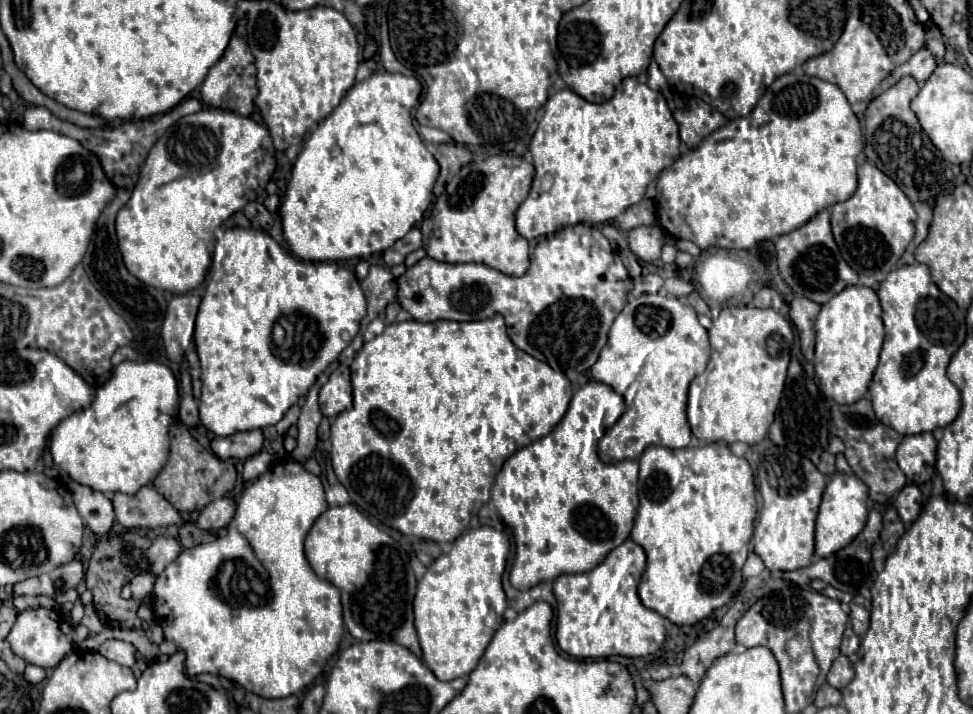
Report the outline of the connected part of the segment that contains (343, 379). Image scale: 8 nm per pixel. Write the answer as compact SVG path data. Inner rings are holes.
M349 367L335 369L319 391L319 407L325 417L335 417L353 405Z

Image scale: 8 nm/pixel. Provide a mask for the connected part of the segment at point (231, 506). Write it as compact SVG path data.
M221 497L211 501L199 515L197 525L201 529L221 529L227 527L235 515L235 501L231 497Z

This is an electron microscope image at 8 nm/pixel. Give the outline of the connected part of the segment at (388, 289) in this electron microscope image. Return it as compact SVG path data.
M371 267L369 275L361 281L361 287L367 297L367 317L361 325L369 325L377 315L397 297L397 279L385 267Z

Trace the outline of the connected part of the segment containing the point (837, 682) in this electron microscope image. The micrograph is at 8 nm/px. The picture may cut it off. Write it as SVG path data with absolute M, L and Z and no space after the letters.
M839 655L831 665L831 671L827 675L827 683L835 689L843 689L845 685L849 685L851 679L853 679L853 665L845 655Z

